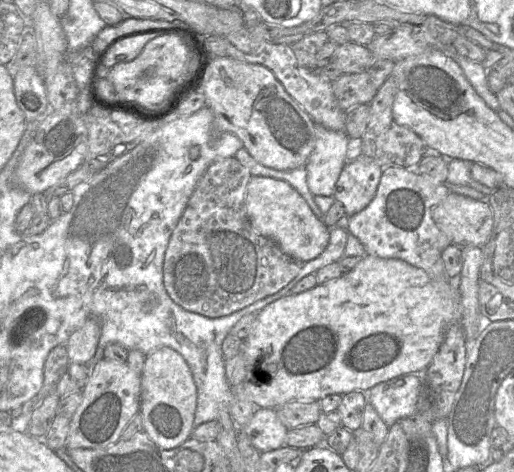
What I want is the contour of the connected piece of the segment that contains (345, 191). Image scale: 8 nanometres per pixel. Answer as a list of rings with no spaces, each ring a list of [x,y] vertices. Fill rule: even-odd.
[[[364,155],[345,163],[332,197],[344,206],[348,217],[362,211],[373,200],[383,169]]]

